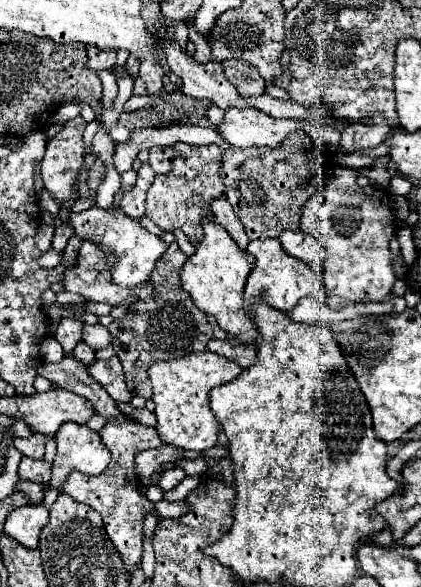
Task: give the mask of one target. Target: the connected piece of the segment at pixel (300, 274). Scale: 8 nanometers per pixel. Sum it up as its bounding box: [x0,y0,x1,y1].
[244,239,324,312]

